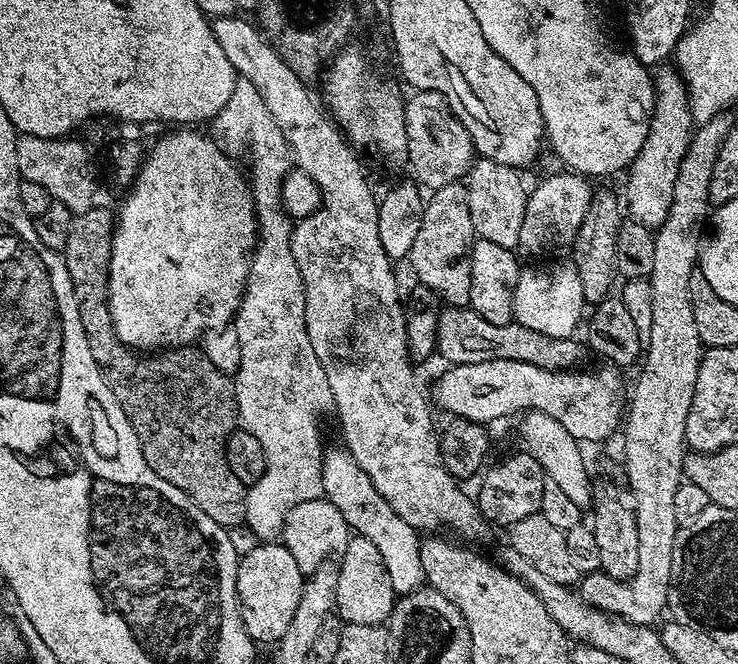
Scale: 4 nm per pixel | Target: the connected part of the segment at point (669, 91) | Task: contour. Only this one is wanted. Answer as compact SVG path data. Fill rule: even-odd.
M679 71L664 72L661 76L657 75L655 77L654 87L656 90L656 101L652 103L652 121L646 134L646 142L642 142L642 150L638 150L638 154L626 169L626 177L628 176L627 211L630 213L631 219L637 220L638 223L645 224L653 230L659 228L668 216L672 199L676 193L676 179L678 178L680 163L684 161L684 155L688 153L688 147L692 144L694 133L692 102L688 99L688 83L683 75Z

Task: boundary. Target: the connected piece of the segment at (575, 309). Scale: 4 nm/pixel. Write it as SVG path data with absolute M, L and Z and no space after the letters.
M565 262L551 272L528 267L521 271L514 296L513 319L517 323L548 337L570 338L580 318L583 319L585 308L581 279L574 264Z

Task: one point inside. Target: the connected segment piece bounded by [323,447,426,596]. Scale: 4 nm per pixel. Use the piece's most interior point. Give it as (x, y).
(348, 487)

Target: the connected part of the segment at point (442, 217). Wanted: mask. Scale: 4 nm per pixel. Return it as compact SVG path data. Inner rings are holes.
M455 182L435 189L431 195L432 201L423 205L410 261L421 285L435 292L445 305L463 308L470 298L470 258L476 236L468 209L468 190L463 183Z

